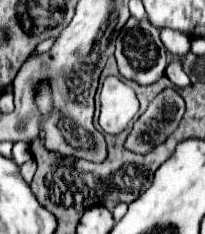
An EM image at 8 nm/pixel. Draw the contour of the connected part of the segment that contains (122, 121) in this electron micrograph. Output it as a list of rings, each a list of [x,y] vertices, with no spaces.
[[[115,76],[105,78],[99,100],[101,100],[99,126],[103,128],[105,134],[123,132],[139,110],[139,100],[133,88]]]

